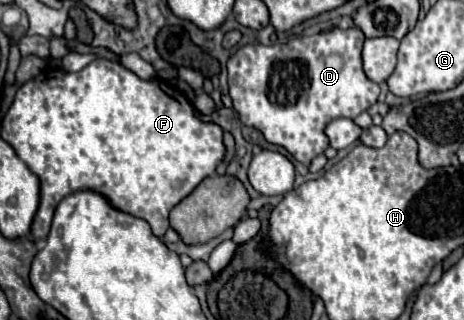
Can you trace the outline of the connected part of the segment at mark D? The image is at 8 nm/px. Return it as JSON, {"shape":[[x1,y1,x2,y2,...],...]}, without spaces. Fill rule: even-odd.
{"shape":[[333,28,329,32,321,32,315,36,293,38,285,44,241,46,227,60,229,96,233,100,233,108,239,116,239,120,245,126,259,130,267,142,283,146,295,160,309,166,315,156,323,154,329,148,329,138,325,134,325,126,331,120,355,118,377,102,379,86,365,76,363,64,361,64,363,40,365,38,359,38,357,28,349,28,349,30]]}

